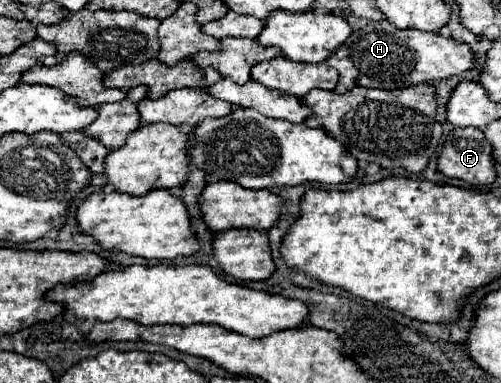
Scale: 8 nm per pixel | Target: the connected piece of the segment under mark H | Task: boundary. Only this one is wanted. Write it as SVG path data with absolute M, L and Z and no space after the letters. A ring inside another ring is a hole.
M381 19L365 25L365 31L353 31L351 37L327 59L329 67L339 71L337 93L353 87L403 89L417 83L443 81L475 67L473 51L465 41L443 37L439 33L423 33L417 29L397 29Z

